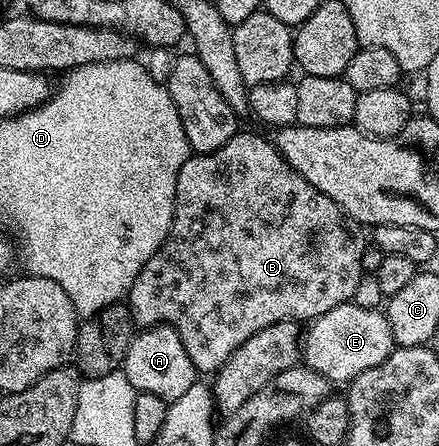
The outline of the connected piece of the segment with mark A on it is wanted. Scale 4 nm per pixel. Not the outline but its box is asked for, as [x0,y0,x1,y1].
[124,324,200,402]

